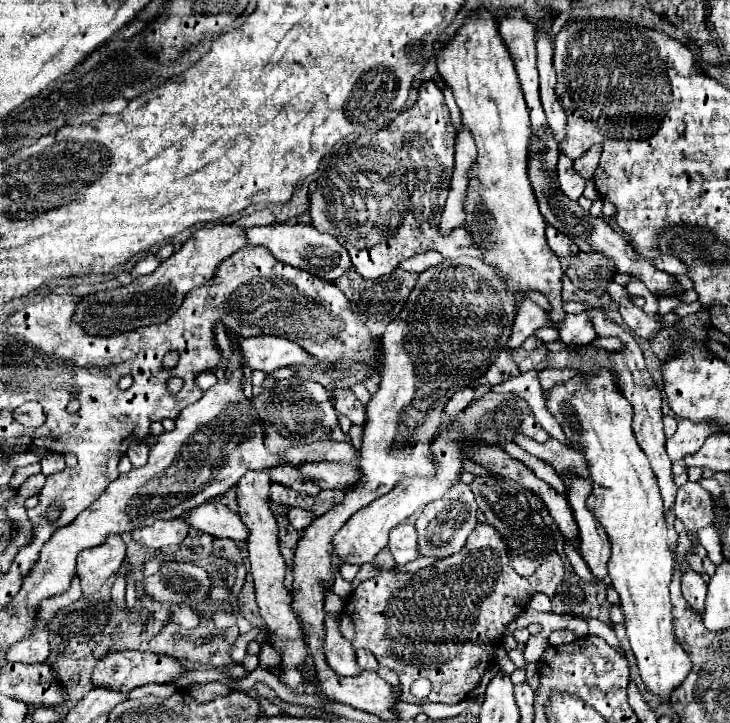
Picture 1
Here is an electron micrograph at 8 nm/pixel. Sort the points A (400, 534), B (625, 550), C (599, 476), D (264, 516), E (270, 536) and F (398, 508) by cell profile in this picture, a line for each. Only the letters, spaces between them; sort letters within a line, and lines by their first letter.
A
B C
D E
F

